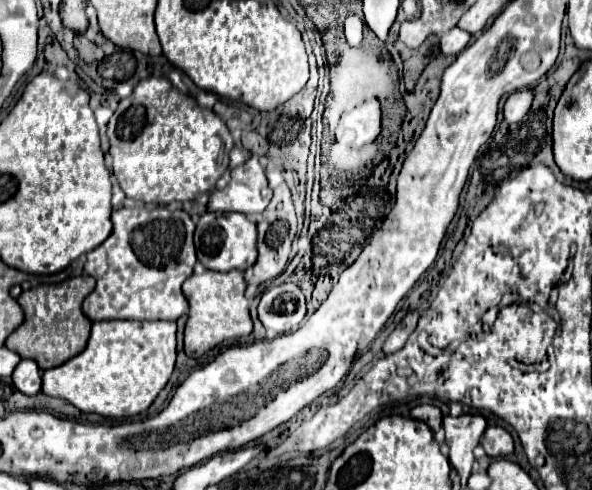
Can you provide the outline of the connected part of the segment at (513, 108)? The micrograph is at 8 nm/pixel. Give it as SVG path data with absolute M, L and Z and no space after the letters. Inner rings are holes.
M519 89L511 93L503 105L503 117L507 123L517 123L523 119L523 115L529 111L533 101L531 89Z

